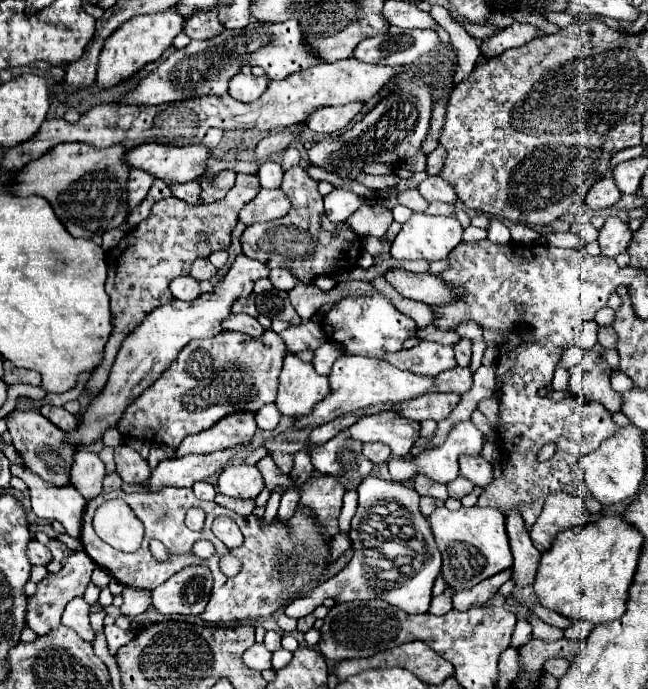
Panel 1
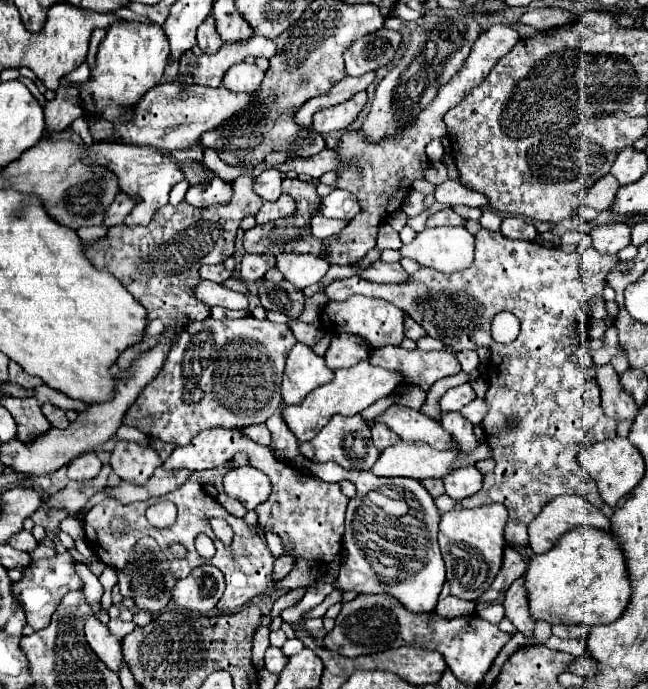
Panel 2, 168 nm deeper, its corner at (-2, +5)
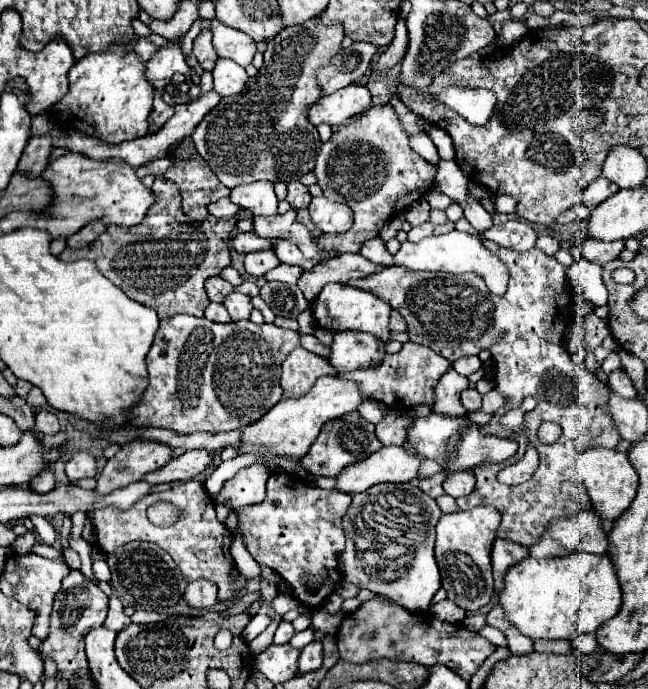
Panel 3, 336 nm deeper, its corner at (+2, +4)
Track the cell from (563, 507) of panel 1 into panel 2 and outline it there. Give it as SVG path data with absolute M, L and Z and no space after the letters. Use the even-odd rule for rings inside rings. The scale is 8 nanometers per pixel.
M560 495L552 499L542 513L530 523L530 547L534 553L546 553L554 547L558 537L576 525L592 525L598 529L610 529L610 519L586 503L580 495Z

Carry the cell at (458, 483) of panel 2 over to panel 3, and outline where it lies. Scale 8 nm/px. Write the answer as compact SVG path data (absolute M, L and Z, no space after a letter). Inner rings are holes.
M454 472L454 474L448 474L444 482L444 490L452 498L468 496L474 490L474 482L476 482L474 472Z

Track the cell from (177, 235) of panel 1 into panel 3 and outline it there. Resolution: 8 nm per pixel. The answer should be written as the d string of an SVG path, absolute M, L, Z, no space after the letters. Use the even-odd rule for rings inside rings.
M156 178L152 192L156 194L156 206L148 210L140 226L108 226L94 244L70 250L66 248L58 258L60 260L94 260L96 268L114 282L128 298L150 306L158 312L160 320L168 320L176 314L192 314L196 318L204 316L206 306L210 304L204 282L230 266L230 234L236 228L240 216L252 218L248 210L240 210L234 218L214 218L208 216L200 224L192 224L182 212L182 200L176 184Z

